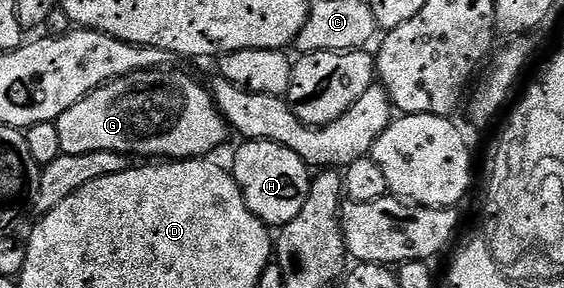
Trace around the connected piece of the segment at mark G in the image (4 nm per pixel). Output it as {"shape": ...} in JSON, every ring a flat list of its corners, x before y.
{"shape":[[171,68,143,69,139,73,130,73,94,89,89,95,73,103,73,107,69,107,69,111,61,114,55,122,57,136,61,138,61,151,69,155,122,153,131,159,143,157,139,159,172,161,210,158,214,149,222,147,223,140,229,134,229,126,211,98,210,88,194,81,189,74,178,73]]}

